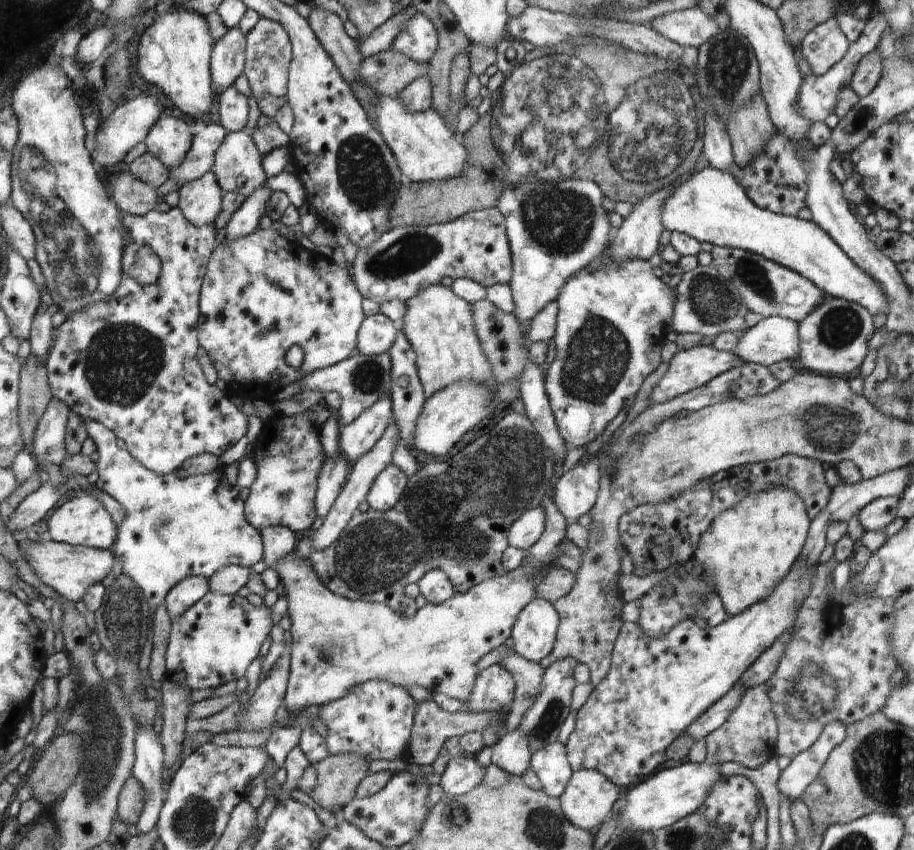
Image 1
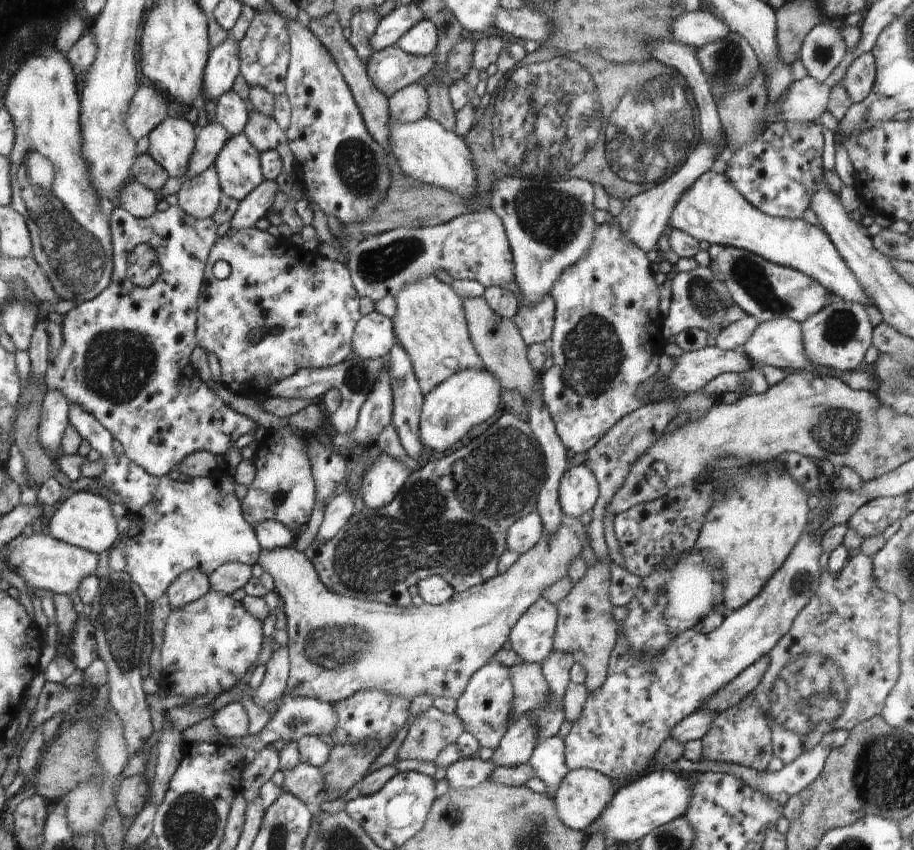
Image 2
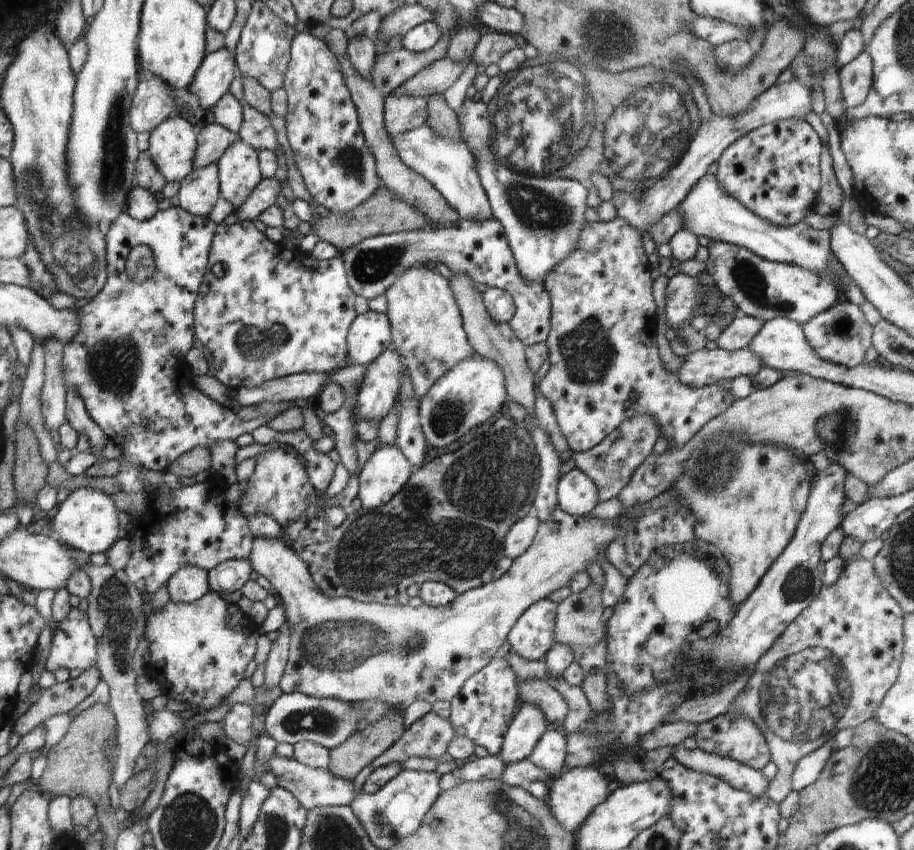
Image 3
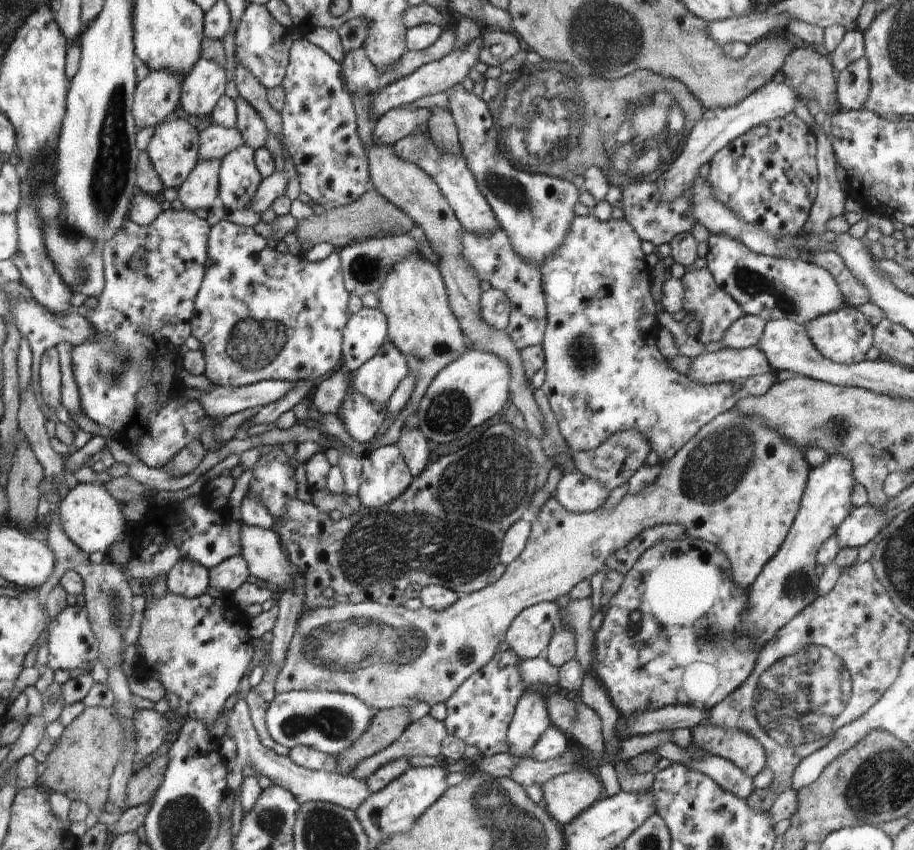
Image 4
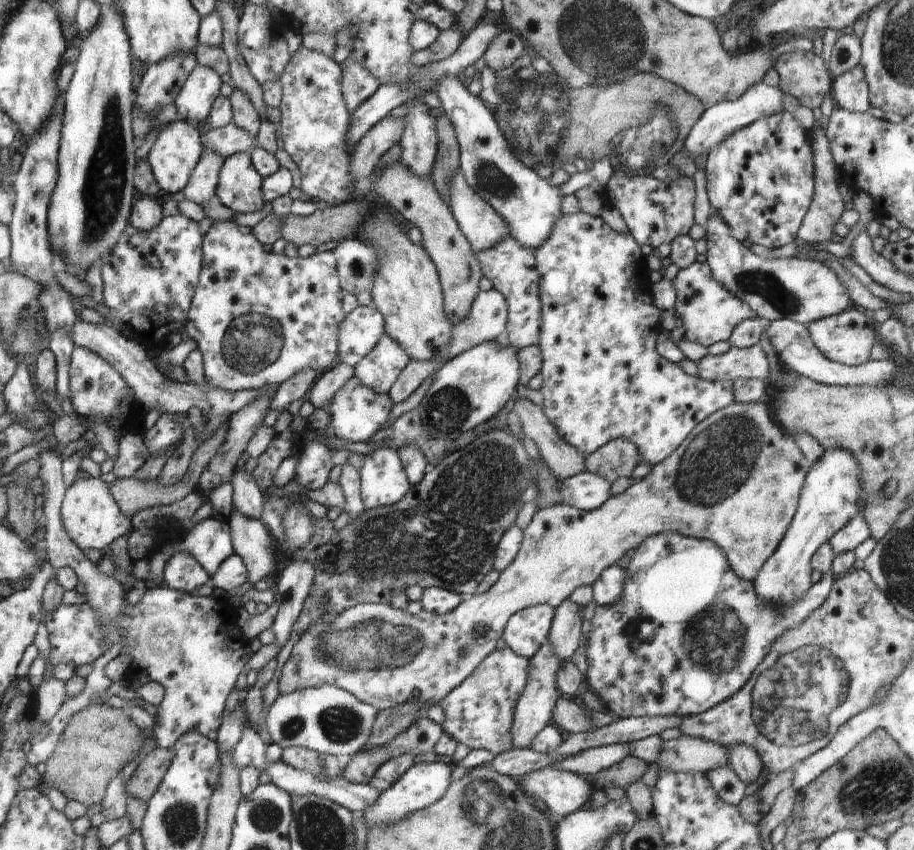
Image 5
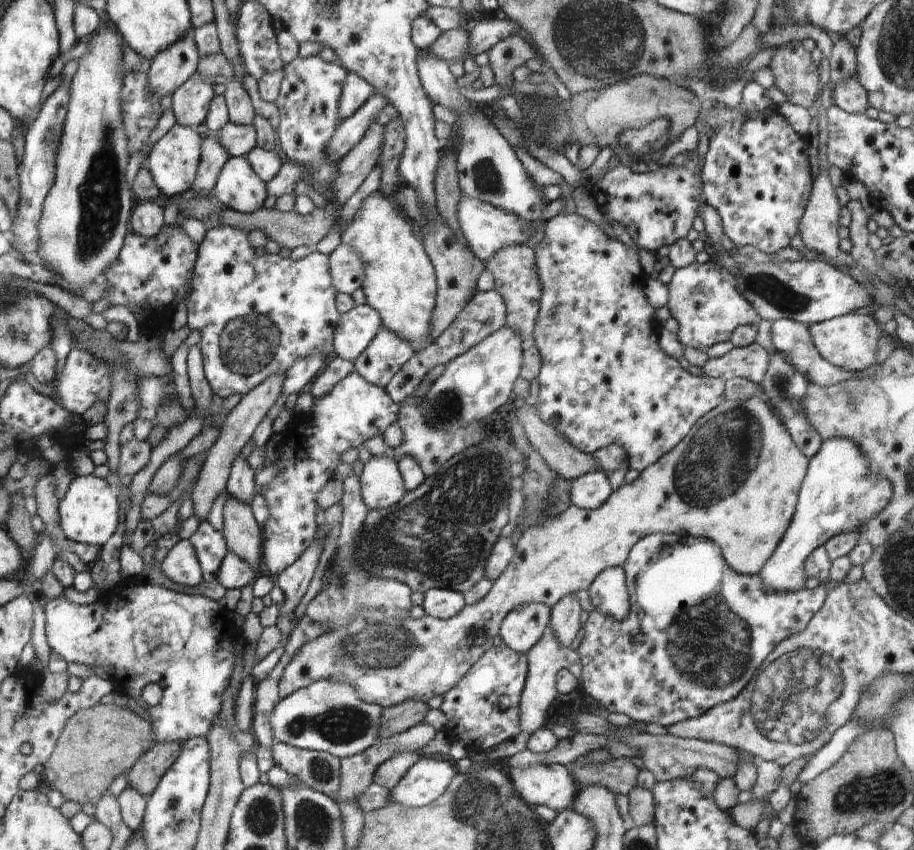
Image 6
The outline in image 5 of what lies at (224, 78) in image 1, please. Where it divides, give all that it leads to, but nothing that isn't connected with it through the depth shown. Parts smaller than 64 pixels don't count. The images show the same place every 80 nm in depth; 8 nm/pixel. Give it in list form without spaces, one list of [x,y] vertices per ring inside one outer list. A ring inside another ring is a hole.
[[[197,64],[174,102],[177,108],[175,120],[205,124],[213,102],[220,95],[221,84],[219,74],[211,68]]]

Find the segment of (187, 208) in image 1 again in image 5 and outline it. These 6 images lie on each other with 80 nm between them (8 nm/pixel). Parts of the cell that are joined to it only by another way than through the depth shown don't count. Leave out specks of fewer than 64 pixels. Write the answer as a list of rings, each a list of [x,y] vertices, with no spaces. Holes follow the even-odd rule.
[[[206,147],[189,184],[183,190],[186,199],[201,205],[215,196],[219,170],[224,161],[225,158],[217,150]]]

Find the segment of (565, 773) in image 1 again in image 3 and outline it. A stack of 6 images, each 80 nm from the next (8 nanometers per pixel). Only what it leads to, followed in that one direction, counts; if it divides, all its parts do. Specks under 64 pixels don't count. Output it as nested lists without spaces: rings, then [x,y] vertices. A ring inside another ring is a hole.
[[[561,728],[550,729],[538,741],[529,759],[541,769],[544,769],[551,780],[566,771],[567,755],[566,734]]]

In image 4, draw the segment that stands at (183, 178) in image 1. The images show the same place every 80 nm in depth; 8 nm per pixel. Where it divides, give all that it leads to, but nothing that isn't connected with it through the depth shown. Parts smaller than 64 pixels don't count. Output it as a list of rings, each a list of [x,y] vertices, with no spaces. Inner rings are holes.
[[[210,124],[201,132],[201,159],[221,161],[242,145],[246,145],[245,137],[235,126]]]

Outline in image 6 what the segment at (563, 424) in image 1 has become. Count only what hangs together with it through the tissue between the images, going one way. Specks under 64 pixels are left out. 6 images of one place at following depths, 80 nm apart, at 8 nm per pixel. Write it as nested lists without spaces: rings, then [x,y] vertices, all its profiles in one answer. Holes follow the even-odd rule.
[[[574,213],[573,215],[564,216],[558,214],[545,222],[545,237],[541,244],[535,246],[537,269],[540,271],[540,281],[542,286],[540,310],[536,318],[536,326],[533,334],[534,347],[538,349],[541,356],[541,367],[538,376],[535,378],[538,382],[538,397],[534,402],[534,408],[537,415],[548,424],[552,425],[560,435],[569,440],[578,450],[591,455],[598,449],[610,445],[620,445],[624,450],[626,462],[629,468],[634,468],[638,472],[648,469],[650,465],[656,464],[666,453],[672,451],[684,438],[689,434],[689,430],[725,400],[724,392],[726,382],[714,377],[698,377],[688,373],[685,364],[669,357],[658,346],[658,336],[654,336],[661,327],[658,319],[655,317],[656,311],[654,306],[647,300],[645,294],[645,284],[649,279],[649,274],[645,272],[639,261],[638,246],[626,246],[617,238],[610,239],[596,223],[590,222],[582,215]]]

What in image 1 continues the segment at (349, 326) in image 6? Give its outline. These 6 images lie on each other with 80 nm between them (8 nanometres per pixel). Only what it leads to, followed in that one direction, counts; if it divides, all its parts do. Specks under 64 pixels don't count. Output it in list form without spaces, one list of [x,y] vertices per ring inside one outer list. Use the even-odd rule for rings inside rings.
[[[385,314],[366,317],[358,331],[358,350],[368,356],[389,353],[399,332],[397,324]]]

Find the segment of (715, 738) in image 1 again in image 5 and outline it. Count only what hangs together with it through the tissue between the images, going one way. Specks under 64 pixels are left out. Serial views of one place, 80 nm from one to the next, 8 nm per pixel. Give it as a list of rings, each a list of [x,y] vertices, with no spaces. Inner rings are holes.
[[[738,745],[726,748],[731,769],[746,786],[761,776],[764,764],[754,747]]]

